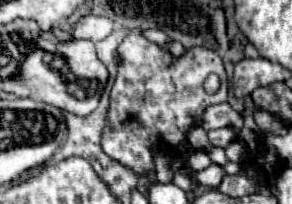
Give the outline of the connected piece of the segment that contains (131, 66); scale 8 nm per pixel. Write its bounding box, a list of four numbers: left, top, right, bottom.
[103,30,229,174]

